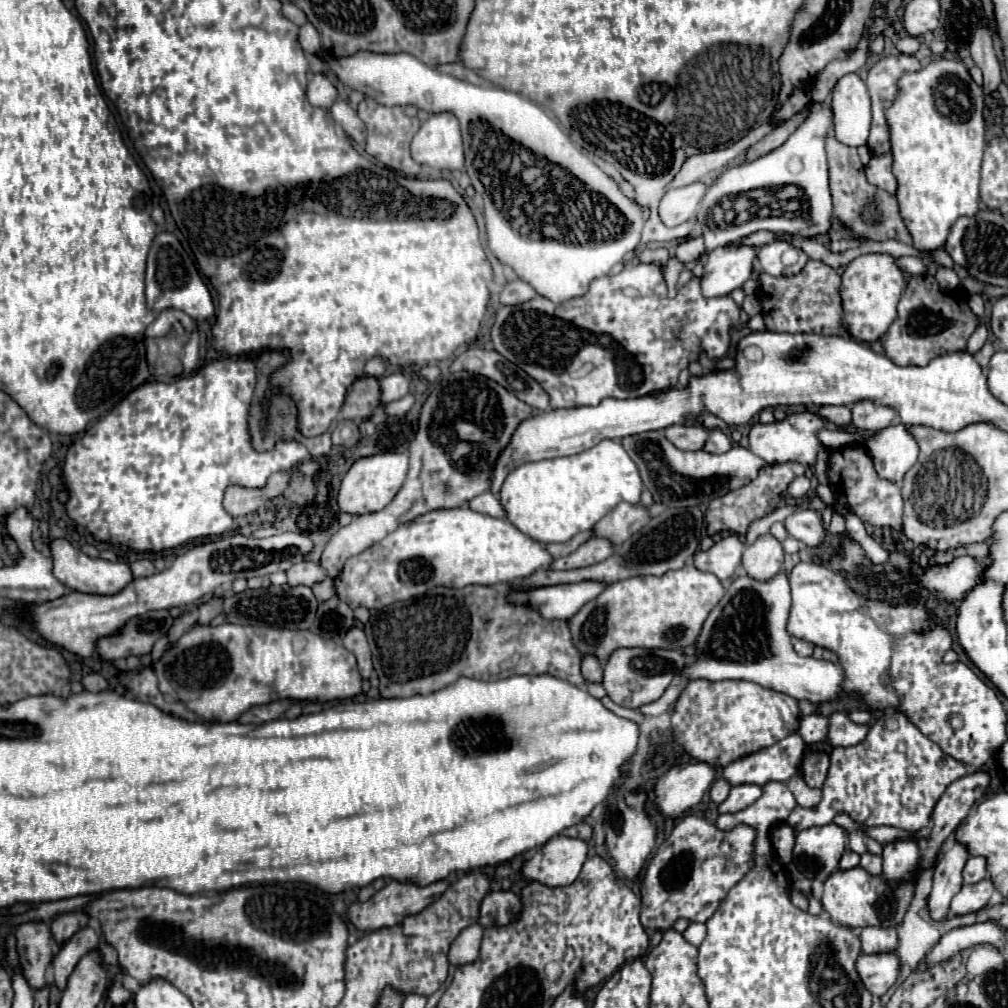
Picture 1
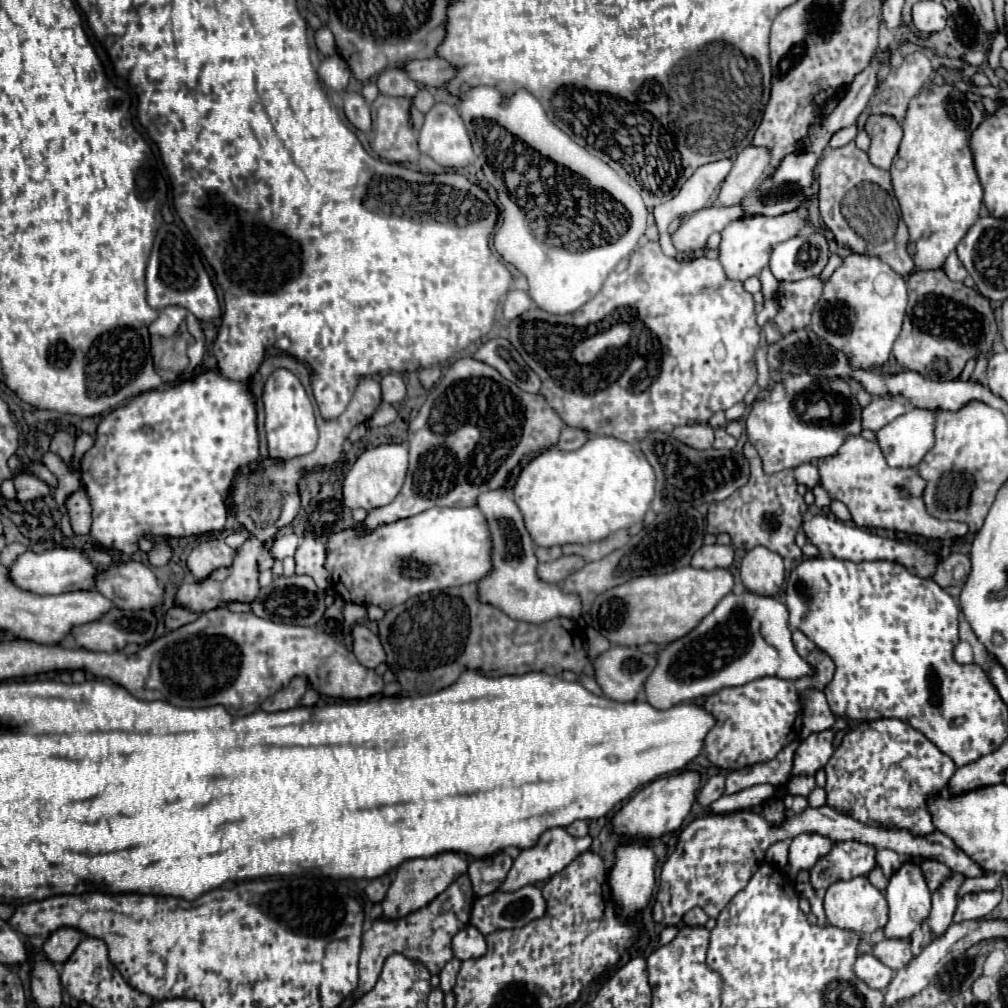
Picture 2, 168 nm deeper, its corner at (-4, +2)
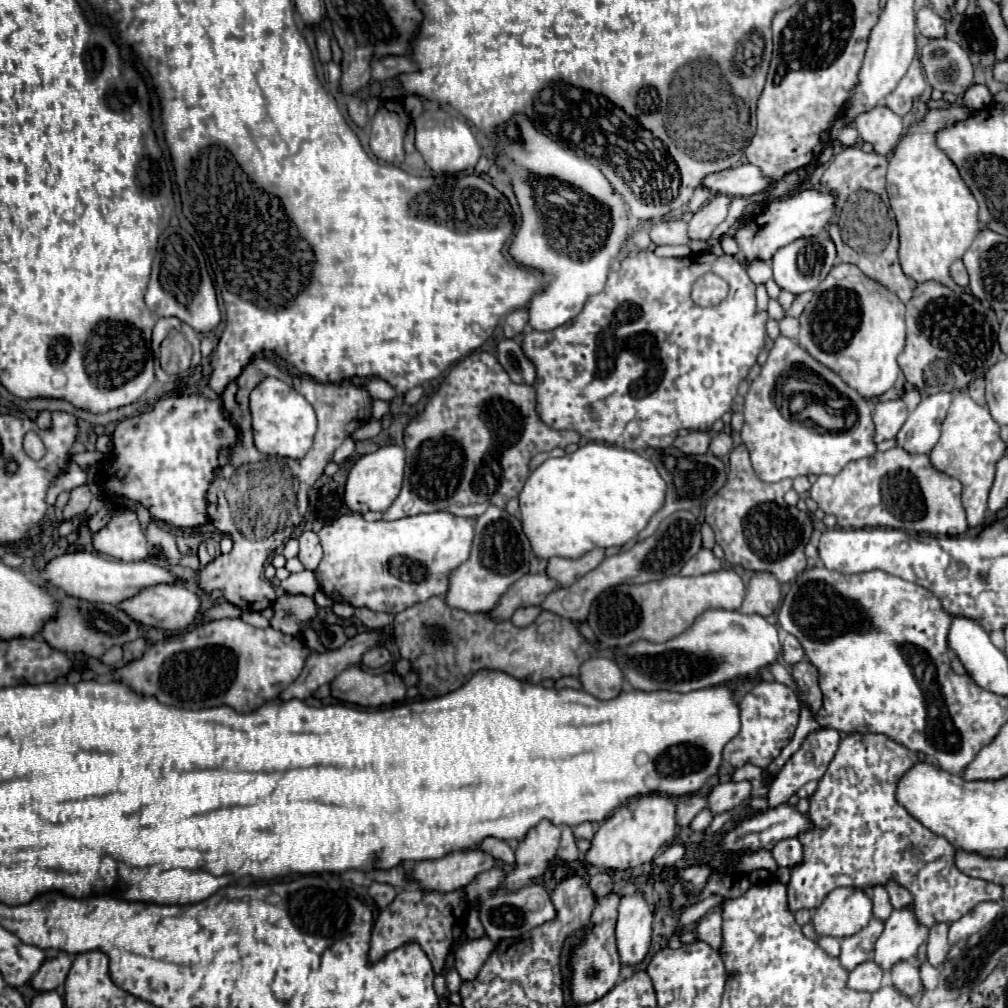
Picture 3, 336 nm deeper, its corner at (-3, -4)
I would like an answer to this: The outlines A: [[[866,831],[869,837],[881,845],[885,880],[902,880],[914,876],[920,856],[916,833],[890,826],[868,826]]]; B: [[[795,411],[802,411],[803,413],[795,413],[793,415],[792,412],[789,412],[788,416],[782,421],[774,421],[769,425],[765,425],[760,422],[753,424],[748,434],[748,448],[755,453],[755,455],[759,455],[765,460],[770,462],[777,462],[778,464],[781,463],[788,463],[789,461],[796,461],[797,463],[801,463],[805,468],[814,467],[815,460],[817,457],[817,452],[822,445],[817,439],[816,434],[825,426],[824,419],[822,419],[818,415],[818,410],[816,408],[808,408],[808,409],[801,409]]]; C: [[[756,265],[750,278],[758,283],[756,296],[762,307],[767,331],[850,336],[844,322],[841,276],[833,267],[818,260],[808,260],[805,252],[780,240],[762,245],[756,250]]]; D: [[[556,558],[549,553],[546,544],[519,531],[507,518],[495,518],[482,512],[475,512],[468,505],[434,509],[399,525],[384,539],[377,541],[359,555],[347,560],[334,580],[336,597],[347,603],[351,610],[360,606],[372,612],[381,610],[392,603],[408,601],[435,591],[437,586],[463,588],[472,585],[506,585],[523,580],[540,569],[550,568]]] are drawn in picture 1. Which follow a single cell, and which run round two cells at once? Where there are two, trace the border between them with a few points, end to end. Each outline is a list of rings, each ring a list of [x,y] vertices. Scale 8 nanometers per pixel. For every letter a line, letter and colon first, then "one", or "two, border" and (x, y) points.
A: two, border (916, 840), (912, 837), (899, 838), (886, 842), (881, 846)
B: one
C: two, border (808, 260), (797, 272), (781, 276), (775, 276), (756, 266)
D: one

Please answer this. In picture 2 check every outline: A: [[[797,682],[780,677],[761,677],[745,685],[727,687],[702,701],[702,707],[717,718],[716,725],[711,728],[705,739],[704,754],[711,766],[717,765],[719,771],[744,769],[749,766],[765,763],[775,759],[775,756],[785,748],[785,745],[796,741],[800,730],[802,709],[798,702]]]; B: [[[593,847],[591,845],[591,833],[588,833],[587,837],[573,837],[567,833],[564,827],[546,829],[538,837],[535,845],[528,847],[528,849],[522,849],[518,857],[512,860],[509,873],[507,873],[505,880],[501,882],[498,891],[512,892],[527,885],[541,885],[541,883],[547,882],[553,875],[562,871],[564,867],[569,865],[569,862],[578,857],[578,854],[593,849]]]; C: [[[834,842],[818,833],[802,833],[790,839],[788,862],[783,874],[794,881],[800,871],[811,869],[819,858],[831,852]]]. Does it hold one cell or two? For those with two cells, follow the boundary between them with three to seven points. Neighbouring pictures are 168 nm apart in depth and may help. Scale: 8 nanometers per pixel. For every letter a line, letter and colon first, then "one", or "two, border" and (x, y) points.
A: one
B: one
C: one

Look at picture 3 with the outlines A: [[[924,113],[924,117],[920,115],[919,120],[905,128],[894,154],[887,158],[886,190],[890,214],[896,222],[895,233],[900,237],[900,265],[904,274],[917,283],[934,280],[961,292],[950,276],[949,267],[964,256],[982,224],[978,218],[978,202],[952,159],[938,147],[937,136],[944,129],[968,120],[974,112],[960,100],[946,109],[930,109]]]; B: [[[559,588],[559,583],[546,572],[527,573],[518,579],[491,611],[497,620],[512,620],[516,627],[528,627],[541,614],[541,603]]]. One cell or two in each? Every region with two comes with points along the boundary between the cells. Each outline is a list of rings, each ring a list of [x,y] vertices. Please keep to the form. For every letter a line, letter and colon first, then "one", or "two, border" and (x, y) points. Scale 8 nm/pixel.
A: one
B: two, border (540, 606), (534, 604), (522, 605), (510, 616), (511, 619)

